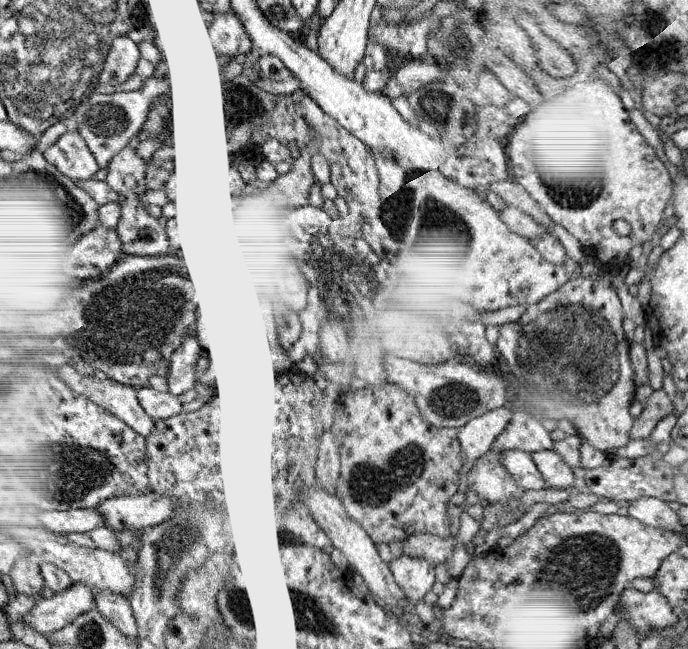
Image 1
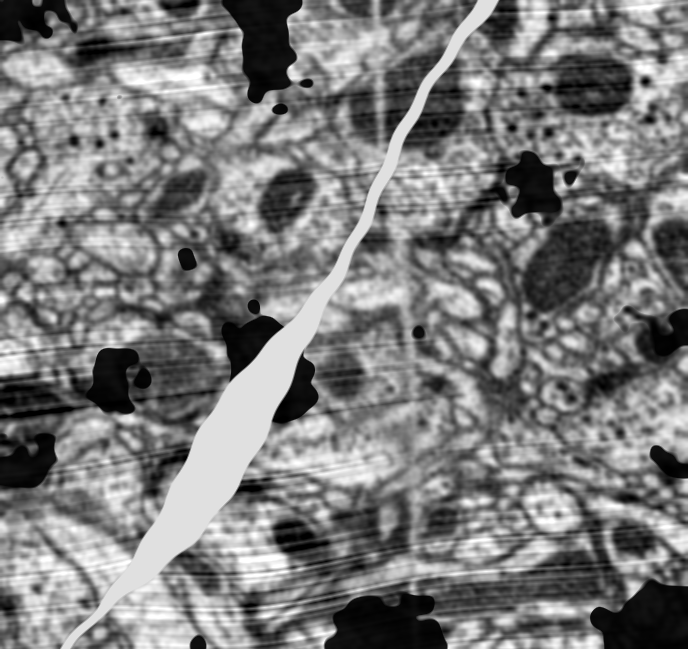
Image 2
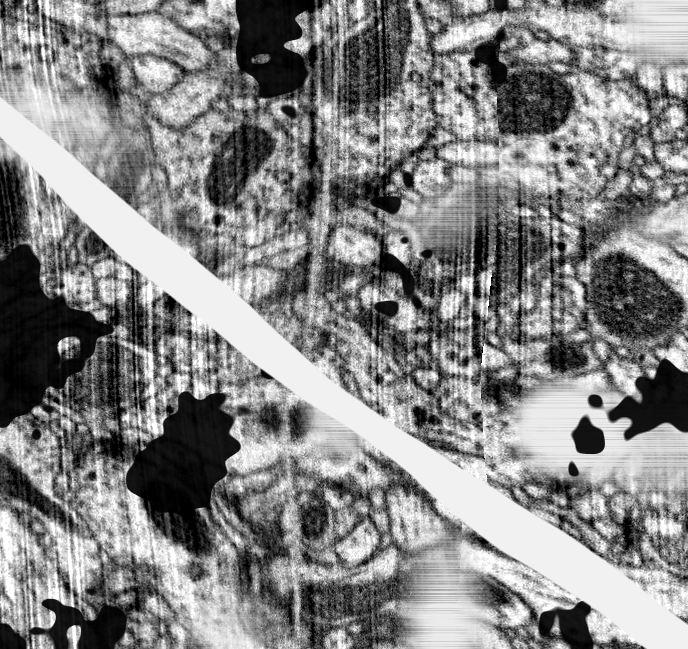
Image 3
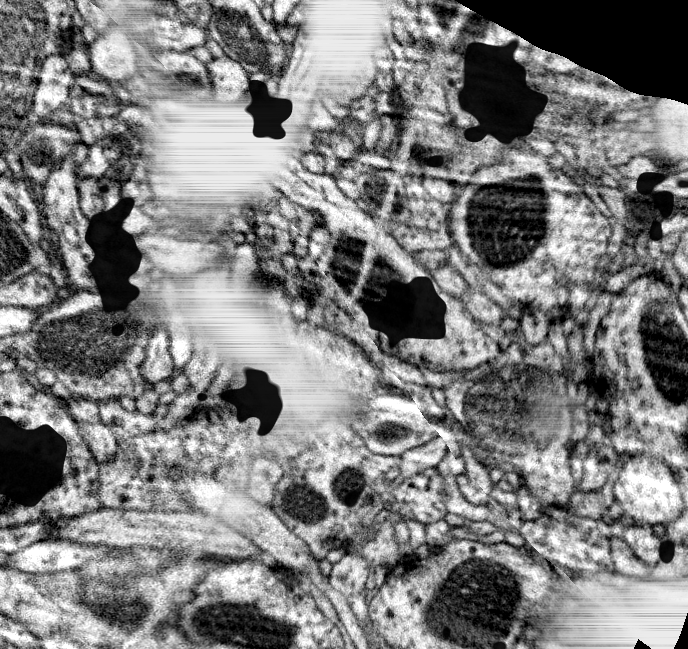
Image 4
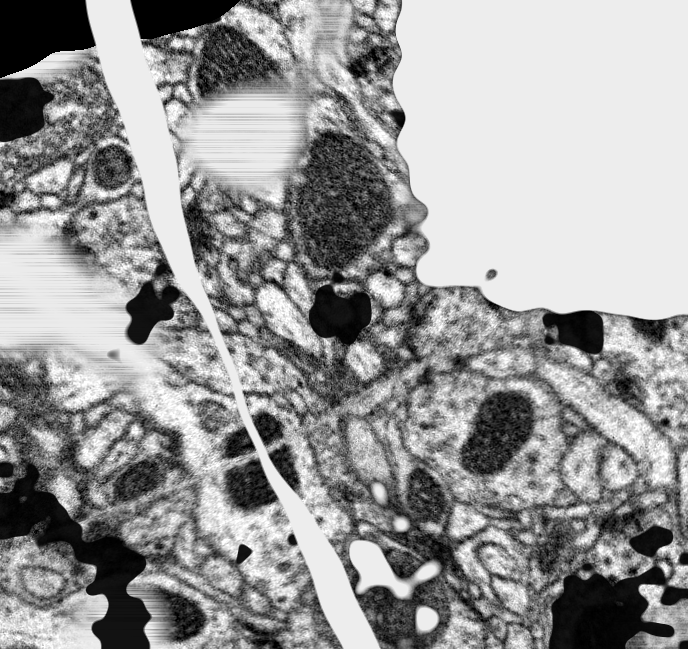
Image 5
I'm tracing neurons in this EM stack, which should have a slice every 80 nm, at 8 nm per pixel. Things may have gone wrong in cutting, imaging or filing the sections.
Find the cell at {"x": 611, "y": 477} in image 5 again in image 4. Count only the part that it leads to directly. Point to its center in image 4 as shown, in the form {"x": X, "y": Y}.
{"x": 350, "y": 575}

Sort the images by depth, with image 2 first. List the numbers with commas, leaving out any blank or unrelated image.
2, 3, 5, 1, 4

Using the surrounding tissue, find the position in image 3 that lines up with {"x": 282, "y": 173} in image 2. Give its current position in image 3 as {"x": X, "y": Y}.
{"x": 236, "y": 133}

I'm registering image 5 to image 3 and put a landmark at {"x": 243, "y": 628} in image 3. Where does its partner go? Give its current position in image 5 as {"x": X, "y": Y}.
{"x": 36, "y": 603}

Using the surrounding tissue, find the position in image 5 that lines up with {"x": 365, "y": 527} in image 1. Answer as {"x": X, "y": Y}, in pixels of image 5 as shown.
{"x": 558, "y": 406}

